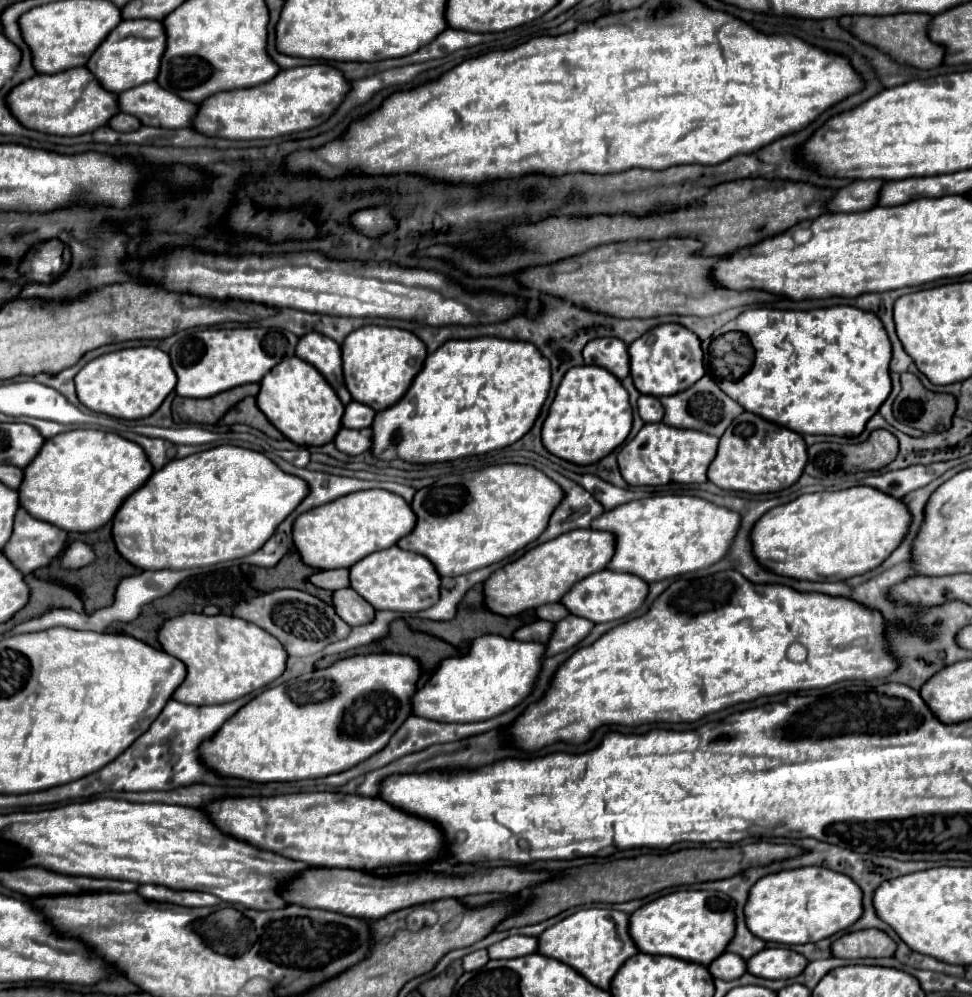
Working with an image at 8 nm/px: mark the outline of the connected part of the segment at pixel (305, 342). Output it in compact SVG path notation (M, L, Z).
M309 332L299 338L297 344L297 356L315 366L325 380L335 388L337 396L341 398L343 404L351 402L351 394L345 388L343 382L343 370L341 370L341 346L317 332Z

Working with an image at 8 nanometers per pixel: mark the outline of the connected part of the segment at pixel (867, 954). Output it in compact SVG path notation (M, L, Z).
M869 928L845 934L833 944L833 954L837 958L887 958L893 956L897 944L881 930Z

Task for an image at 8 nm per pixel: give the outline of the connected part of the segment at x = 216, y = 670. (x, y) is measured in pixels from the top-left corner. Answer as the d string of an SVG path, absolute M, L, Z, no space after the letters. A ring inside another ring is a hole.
M181 614L159 628L157 640L167 654L187 666L185 680L173 692L173 698L183 704L201 706L237 700L279 678L287 662L287 654L275 636L233 615Z

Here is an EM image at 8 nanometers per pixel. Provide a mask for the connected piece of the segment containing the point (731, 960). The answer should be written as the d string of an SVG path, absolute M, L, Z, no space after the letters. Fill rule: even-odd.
M725 952L709 964L709 972L721 980L735 980L747 972L747 962L739 954Z

